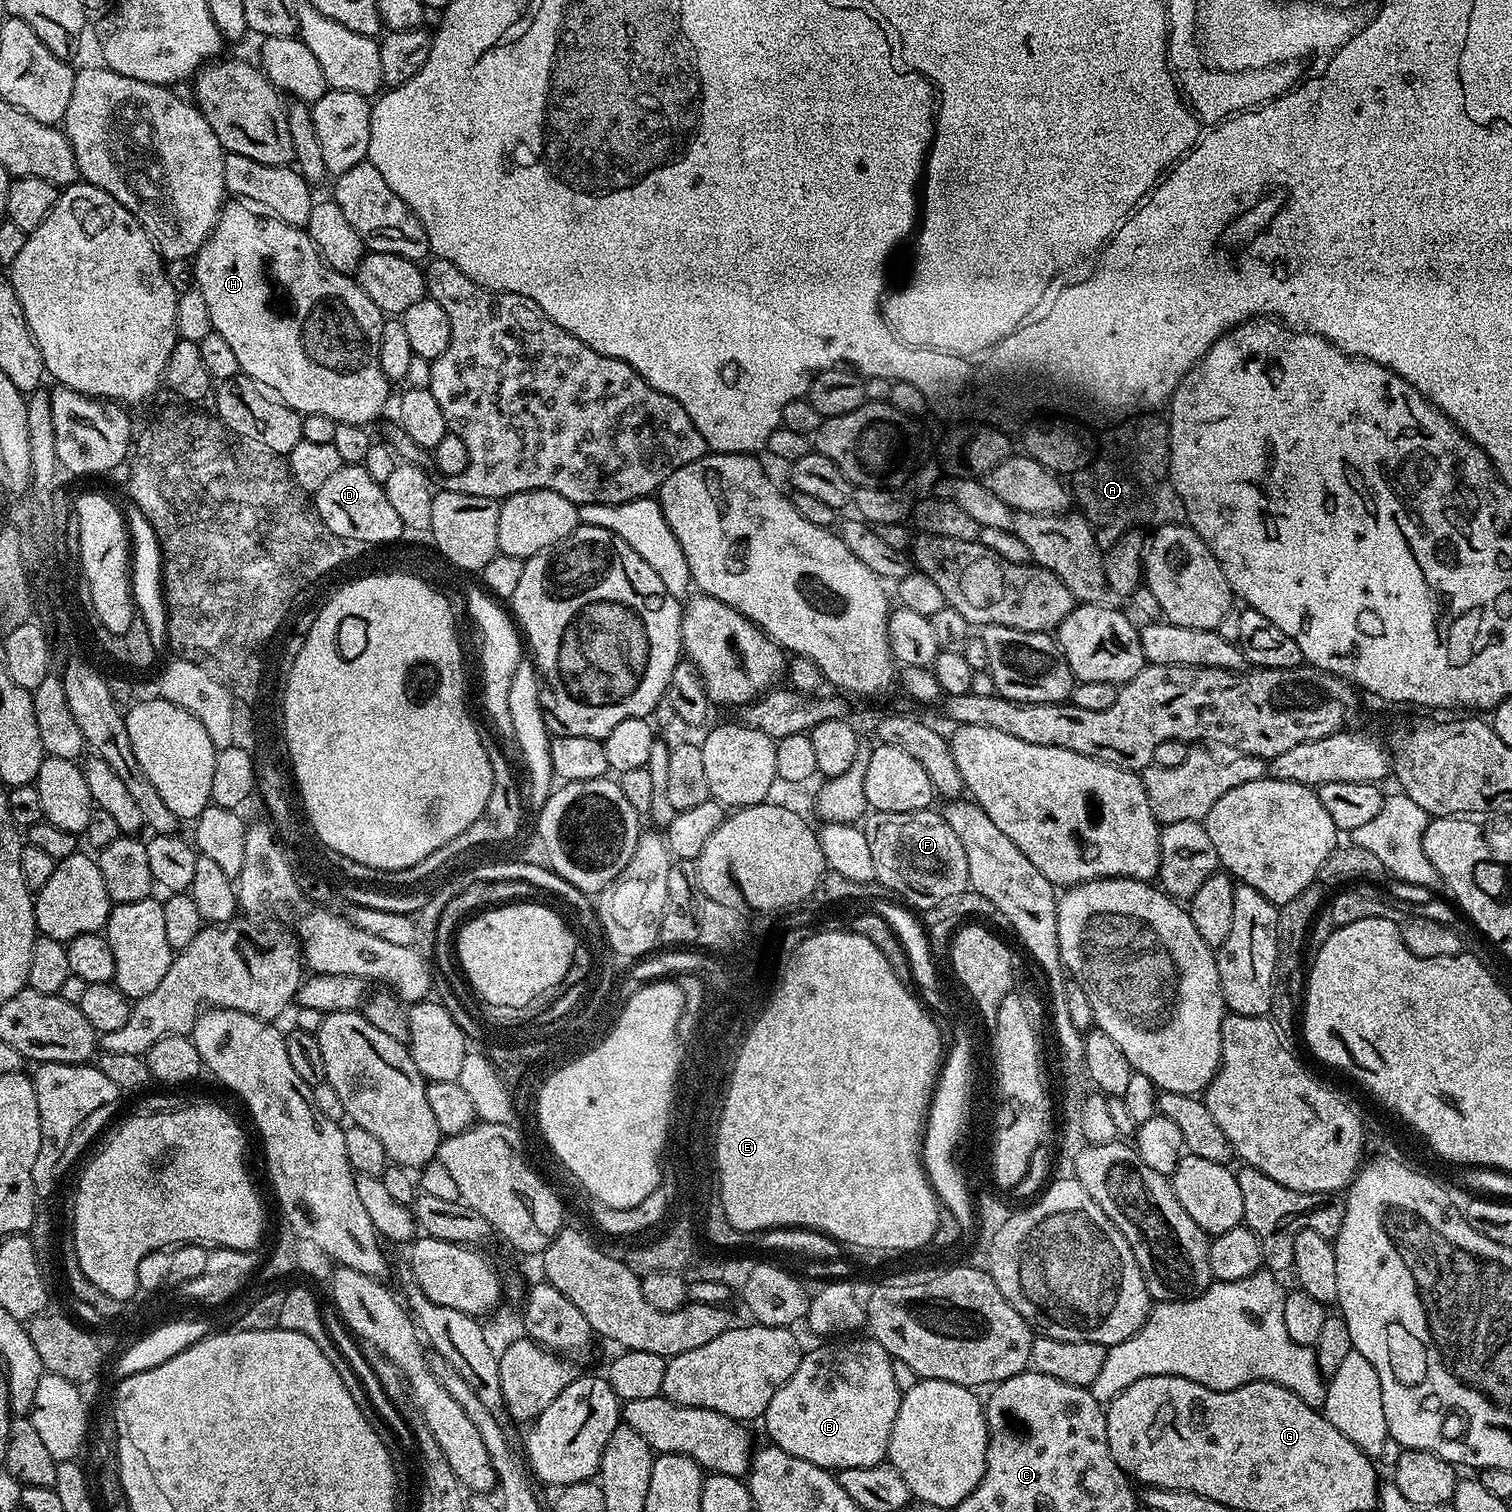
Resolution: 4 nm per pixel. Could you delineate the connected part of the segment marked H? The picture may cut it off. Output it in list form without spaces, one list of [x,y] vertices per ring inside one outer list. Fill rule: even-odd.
[[[244,202],[225,203],[220,210],[220,217],[216,220],[214,230],[208,235],[206,242],[198,249],[194,257],[194,284],[199,288],[202,298],[206,298],[212,331],[222,334],[222,338],[226,338],[226,342],[234,349],[243,375],[257,380],[263,388],[267,388],[269,392],[291,406],[295,412],[304,416],[326,414],[326,418],[334,418],[337,424],[363,424],[365,426],[371,425],[371,420],[379,418],[380,411],[383,410],[384,403],[388,400],[388,388],[390,388],[390,382],[386,374],[382,374],[382,366],[378,362],[378,346],[382,338],[385,313],[381,312],[378,306],[374,306],[370,298],[366,298],[366,294],[351,275],[334,270],[320,257],[320,252],[304,228],[296,228],[292,224],[277,220],[271,214],[258,214],[255,207]]]

